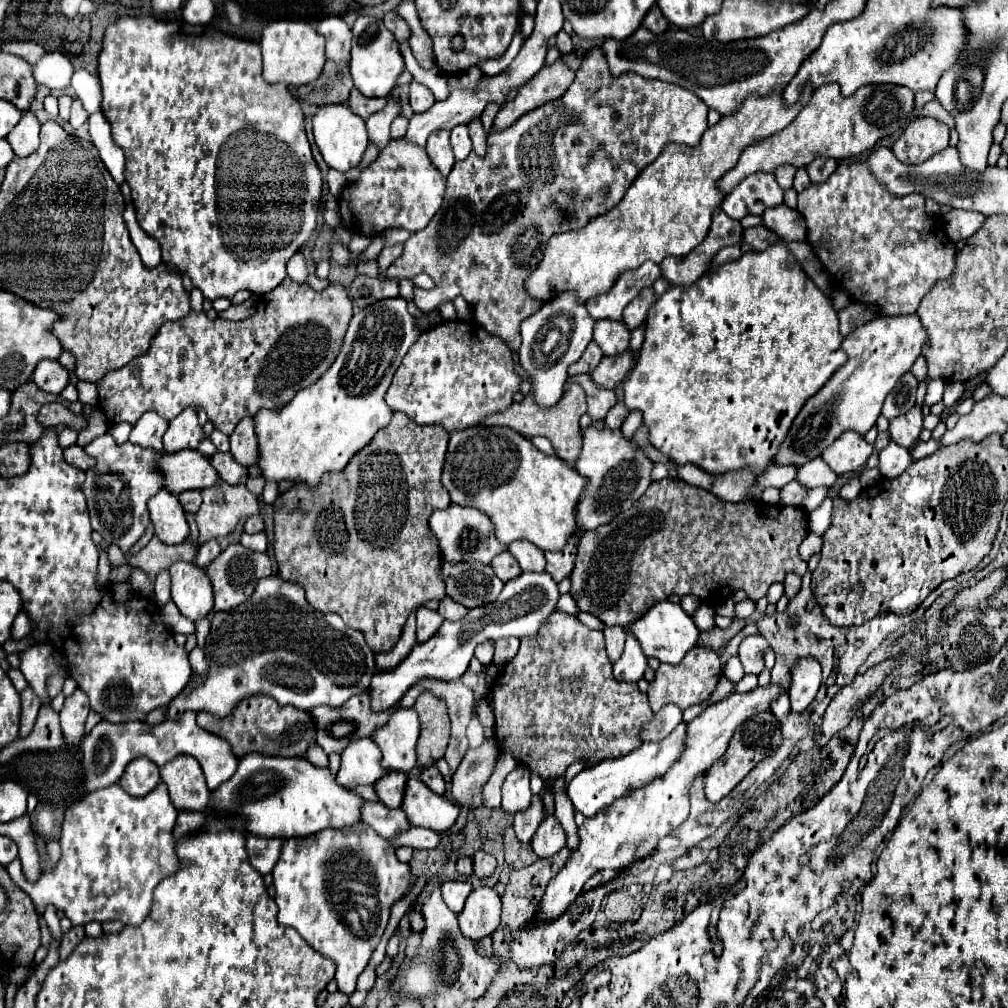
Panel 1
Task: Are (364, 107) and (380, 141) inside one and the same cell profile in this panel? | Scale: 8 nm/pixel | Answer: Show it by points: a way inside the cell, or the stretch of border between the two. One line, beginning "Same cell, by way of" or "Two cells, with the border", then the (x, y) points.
Two cells, with the border (366, 121), (368, 120), (368, 118), (370, 118), (370, 116), (377, 114), (378, 112), (380, 112), (380, 110), (383, 110), (386, 107), (387, 97)

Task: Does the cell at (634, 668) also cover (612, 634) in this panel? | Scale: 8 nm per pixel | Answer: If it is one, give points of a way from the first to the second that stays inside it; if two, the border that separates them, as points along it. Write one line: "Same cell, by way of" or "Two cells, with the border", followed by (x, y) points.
Two cells, with the border (613, 663), (616, 662), (616, 660), (619, 660), (620, 656), (622, 656), (628, 635)

